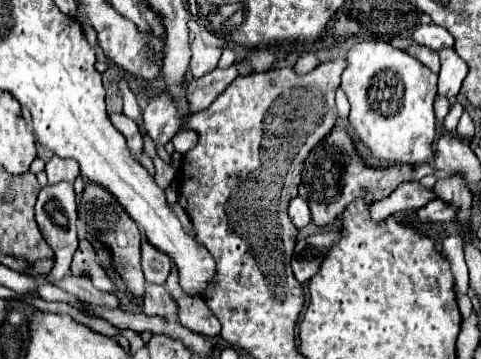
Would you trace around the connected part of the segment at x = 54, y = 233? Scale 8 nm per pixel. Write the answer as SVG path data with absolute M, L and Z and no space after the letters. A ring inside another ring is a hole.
M59 182L55 186L51 186L51 184L43 186L39 196L37 196L37 204L35 204L35 218L37 218L37 224L39 224L43 238L47 240L47 244L55 252L55 264L53 264L51 272L41 274L35 280L37 280L37 284L55 284L69 272L71 258L73 258L73 254L77 250L77 242L79 242L77 240L77 226L75 226L77 200L75 200L75 192L73 192L73 184Z

